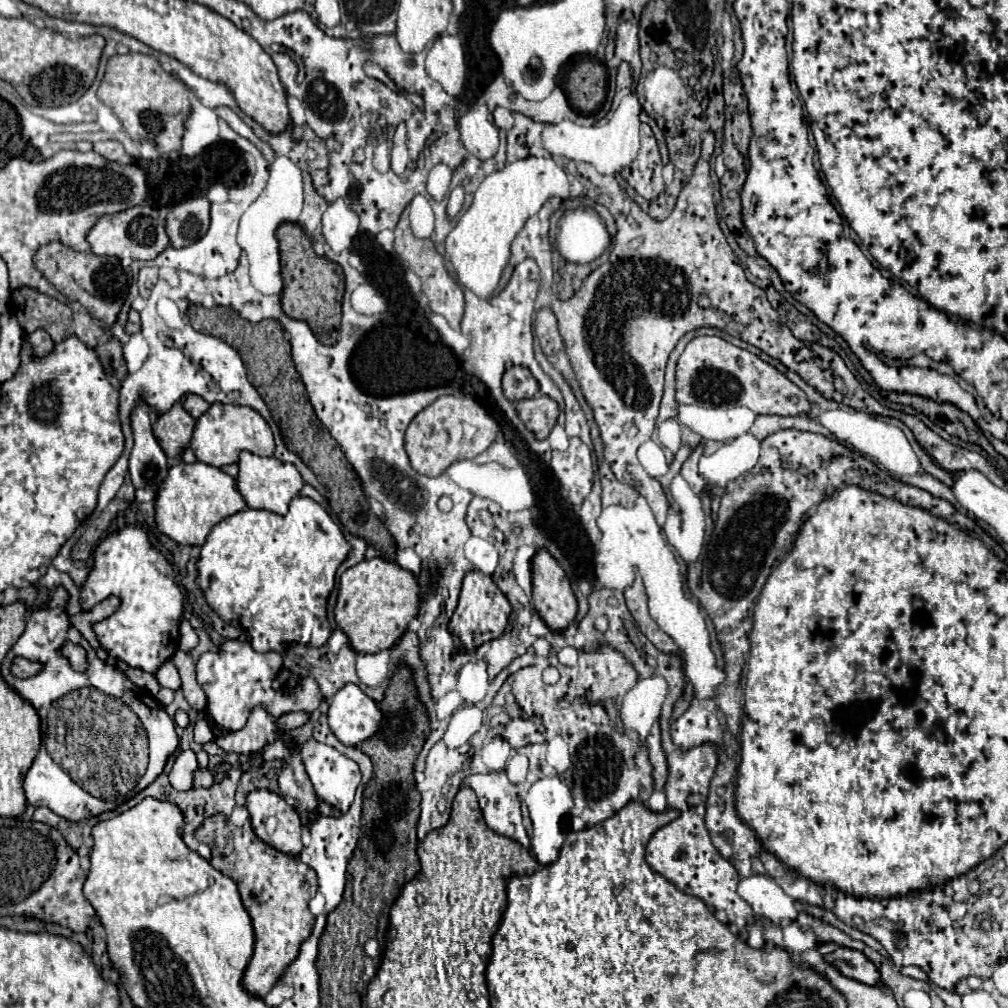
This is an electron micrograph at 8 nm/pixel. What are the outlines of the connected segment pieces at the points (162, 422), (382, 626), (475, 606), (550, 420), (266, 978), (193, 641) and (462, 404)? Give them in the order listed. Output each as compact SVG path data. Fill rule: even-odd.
M180 403L174 405L170 413L164 413L162 417L158 417L158 421L154 421L152 425L154 437L158 439L160 447L170 459L182 457L184 449L192 439L194 427L196 427L196 421L190 417L190 413L186 413L186 409L182 409Z
M382 557L364 559L342 573L334 615L338 627L348 635L350 645L356 651L378 653L380 649L394 647L394 643L404 635L404 629L408 629L410 621L418 617L420 597L438 589L438 569L430 569L430 581L422 581L422 577L424 575L416 577L414 573Z
M480 571L466 573L464 583L462 583L462 591L460 591L458 607L452 615L452 623L448 623L448 631L460 641L456 651L458 653L474 651L480 645L484 645L486 641L502 637L502 633L508 625L510 613L512 613L510 603L506 601L506 597L502 597L502 591L498 589L498 585L488 575L484 575Z
M536 395L530 399L522 399L518 405L518 415L526 423L526 427L538 437L546 439L558 419L558 403L546 395Z
M216 813L204 819L194 837L212 849L210 865L234 879L238 885L242 903L250 913L256 933L254 955L244 973L244 987L256 997L266 997L288 965L296 959L302 941L312 933L314 915L308 909L308 901L318 891L316 873L304 865L300 857L280 853L258 839L252 831L250 819L246 819L242 827L236 827L226 815Z
M184 619L180 623L180 649L182 651L192 651L196 645L198 645L198 637L196 637L192 625Z
M444 395L420 411L406 429L406 453L412 467L428 477L436 477L446 471L454 461L474 459L478 453L486 451L496 439L498 423L470 397ZM462 423L476 425L476 435L470 443L462 443Z

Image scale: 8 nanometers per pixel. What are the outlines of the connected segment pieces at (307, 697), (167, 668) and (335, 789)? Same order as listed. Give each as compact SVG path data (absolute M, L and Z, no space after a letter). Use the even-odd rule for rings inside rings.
M226 641L218 653L204 653L198 663L198 683L208 695L208 713L212 721L224 729L224 731L238 731L246 725L246 719L254 705L262 705L268 709L274 717L280 717L290 711L306 711L312 713L322 703L322 693L312 675L304 675L302 689L298 693L282 693L282 689L272 689L272 679L276 671L282 669L282 655L268 651L268 653L256 653L250 643L246 641Z
M166 661L166 665L162 665L162 669L158 669L158 673L154 677L160 681L162 687L170 687L170 689L180 687L180 675L172 661Z
M310 739L308 743L302 745L302 763L306 767L306 773L314 785L314 791L318 795L318 799L326 801L328 805L340 809L340 811L348 811L348 807L352 805L354 801L354 793L360 785L360 769L358 765L344 757L342 753L338 753L334 747L330 745L324 745L324 743L318 743L316 739Z

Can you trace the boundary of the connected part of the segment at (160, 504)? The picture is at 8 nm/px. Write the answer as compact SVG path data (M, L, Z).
M180 461L168 471L168 477L162 489L158 491L156 523L158 523L158 529L170 539L174 539L176 543L202 547L214 525L218 525L222 519L242 509L246 509L246 501L240 495L234 477L226 475L218 467L212 467L200 461L196 461L194 465Z

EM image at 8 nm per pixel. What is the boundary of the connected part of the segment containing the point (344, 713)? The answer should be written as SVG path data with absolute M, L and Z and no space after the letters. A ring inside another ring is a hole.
M344 685L330 703L328 723L332 733L344 743L358 747L376 733L382 719L378 703L360 691L358 685Z

